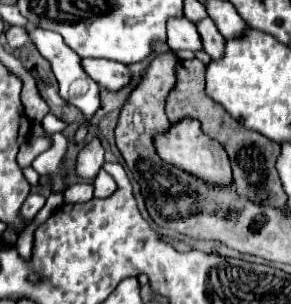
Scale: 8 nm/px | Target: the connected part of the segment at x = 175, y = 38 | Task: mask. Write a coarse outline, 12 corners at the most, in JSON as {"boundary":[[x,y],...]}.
{"boundary":[[188,18],[168,20],[172,52],[204,48],[196,26]]}

